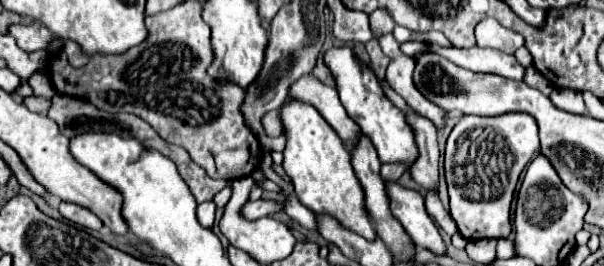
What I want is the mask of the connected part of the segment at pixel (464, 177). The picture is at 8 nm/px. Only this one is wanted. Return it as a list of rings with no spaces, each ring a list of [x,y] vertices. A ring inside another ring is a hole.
[[[504,113],[500,117],[478,117],[478,115],[464,115],[452,129],[446,145],[458,145],[458,163],[456,163],[456,157],[452,153],[446,153],[444,157],[444,169],[446,169],[446,183],[448,183],[448,193],[450,193],[450,215],[454,217],[454,221],[458,223],[458,231],[462,237],[466,237],[468,241],[474,241],[474,239],[486,239],[486,237],[496,237],[496,239],[502,239],[502,237],[508,237],[510,231],[512,231],[512,225],[510,225],[510,203],[512,203],[512,195],[514,195],[514,189],[516,189],[516,181],[522,173],[522,169],[526,167],[526,163],[536,155],[536,151],[540,149],[540,141],[538,141],[538,129],[536,129],[536,119],[534,117],[528,117],[528,113]],[[476,127],[484,129],[484,127],[490,127],[494,133],[496,133],[496,147],[490,151],[488,155],[488,161],[482,159],[480,163],[480,171],[474,169],[474,171],[456,171],[456,165],[472,153],[472,161],[476,159],[476,153],[470,151],[470,145],[466,147],[464,143],[460,143],[462,139],[468,139],[470,131],[474,131]]]

